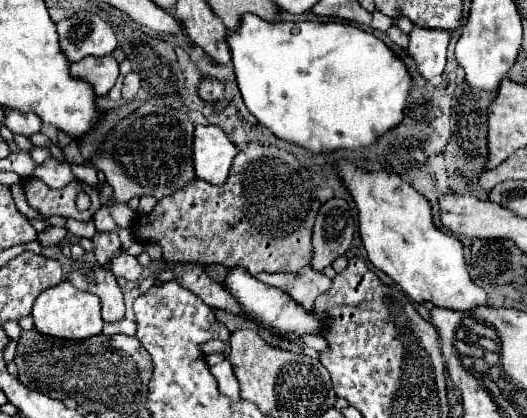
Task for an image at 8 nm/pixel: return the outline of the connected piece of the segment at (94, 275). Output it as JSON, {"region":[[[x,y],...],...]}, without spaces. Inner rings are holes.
{"region":[[[74,265],[68,281],[76,285],[82,291],[94,293],[100,297],[102,303],[102,319],[106,323],[110,321],[122,321],[124,319],[124,299],[122,299],[122,289],[118,287],[112,271],[106,267],[90,267],[90,269],[80,269]]]}

